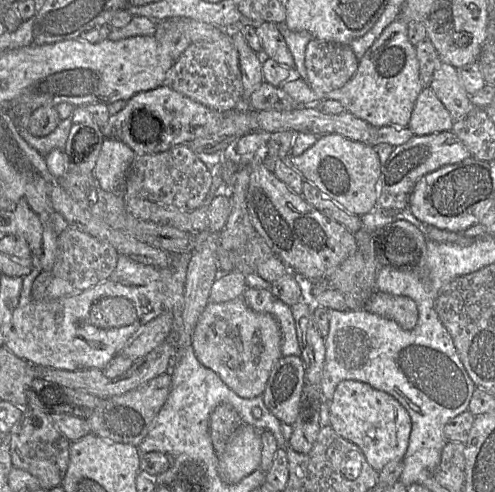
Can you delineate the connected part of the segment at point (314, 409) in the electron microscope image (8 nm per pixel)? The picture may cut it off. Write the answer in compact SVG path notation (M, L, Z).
M305 383L301 392L299 412L292 424L293 432L289 446L296 452L306 454L314 446L320 427L320 407L323 395L320 386Z

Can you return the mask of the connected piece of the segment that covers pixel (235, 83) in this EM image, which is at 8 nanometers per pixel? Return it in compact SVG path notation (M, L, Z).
M224 32L216 41L191 43L184 52L181 53L180 58L168 71L163 85L168 86L172 90L206 106L209 109L219 112L236 110L242 105L243 85L239 65L239 54L231 37Z

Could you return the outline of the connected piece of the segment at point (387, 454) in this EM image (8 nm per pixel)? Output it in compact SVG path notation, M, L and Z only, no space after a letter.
M357 380L341 381L330 401L329 421L340 437L357 445L368 464L380 472L389 462L403 460L411 434L407 410L390 394Z

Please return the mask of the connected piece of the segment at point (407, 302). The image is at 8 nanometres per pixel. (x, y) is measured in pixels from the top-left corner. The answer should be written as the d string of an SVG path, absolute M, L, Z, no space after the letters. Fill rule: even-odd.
M376 291L364 310L395 321L404 330L412 330L418 322L416 303L409 297Z

